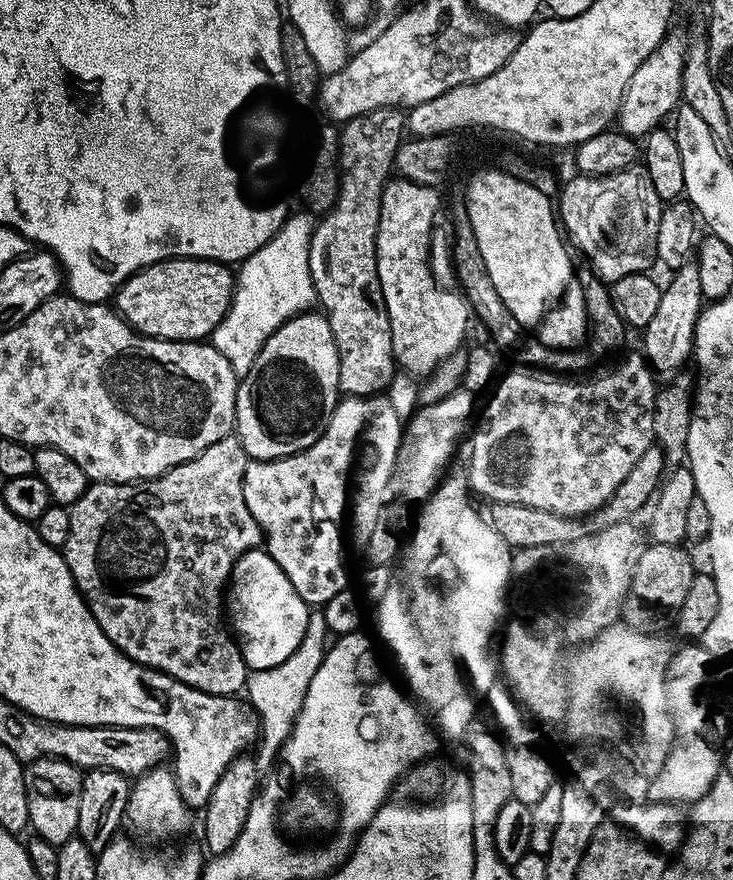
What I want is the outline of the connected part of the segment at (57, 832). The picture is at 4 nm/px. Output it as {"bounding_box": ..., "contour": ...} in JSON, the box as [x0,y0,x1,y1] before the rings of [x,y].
{"bounding_box":[24,760,82,846],"contour":[[[34,760],[24,769],[24,785],[28,799],[28,822],[31,831],[57,846],[76,836],[78,802],[82,802],[81,769],[65,760]]]}

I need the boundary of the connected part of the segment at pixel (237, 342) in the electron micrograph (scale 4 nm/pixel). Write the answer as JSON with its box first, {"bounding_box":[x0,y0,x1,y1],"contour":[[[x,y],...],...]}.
{"bounding_box":[212,210,318,377],"contour":[[[307,210],[293,211],[278,231],[254,254],[239,265],[234,276],[233,305],[240,304],[240,312],[229,310],[212,331],[212,347],[230,362],[237,377],[245,376],[254,366],[254,358],[262,346],[287,320],[307,312],[317,303],[316,287],[310,274],[308,247],[318,223]]]}

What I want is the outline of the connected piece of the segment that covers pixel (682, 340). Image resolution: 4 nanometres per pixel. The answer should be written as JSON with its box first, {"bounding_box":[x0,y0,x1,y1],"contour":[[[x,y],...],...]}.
{"bounding_box":[642,262,705,377],"contour":[[[689,262],[686,266],[675,269],[673,276],[676,277],[668,285],[663,285],[658,311],[655,312],[654,318],[650,318],[647,328],[642,332],[643,355],[661,377],[674,375],[693,355],[696,324],[700,321],[702,305],[705,303],[695,263]]]}

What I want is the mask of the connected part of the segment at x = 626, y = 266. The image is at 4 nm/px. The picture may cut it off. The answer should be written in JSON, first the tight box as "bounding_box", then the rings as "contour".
{"bounding_box":[558,166,662,282],"contour":[[[633,166],[615,172],[609,176],[573,175],[569,184],[563,185],[558,197],[558,216],[562,228],[570,237],[571,243],[581,248],[588,255],[590,263],[596,267],[596,272],[607,282],[615,282],[618,278],[626,278],[630,274],[648,272],[651,264],[657,263],[656,243],[658,242],[658,222],[662,201],[650,182],[648,173]]]}

